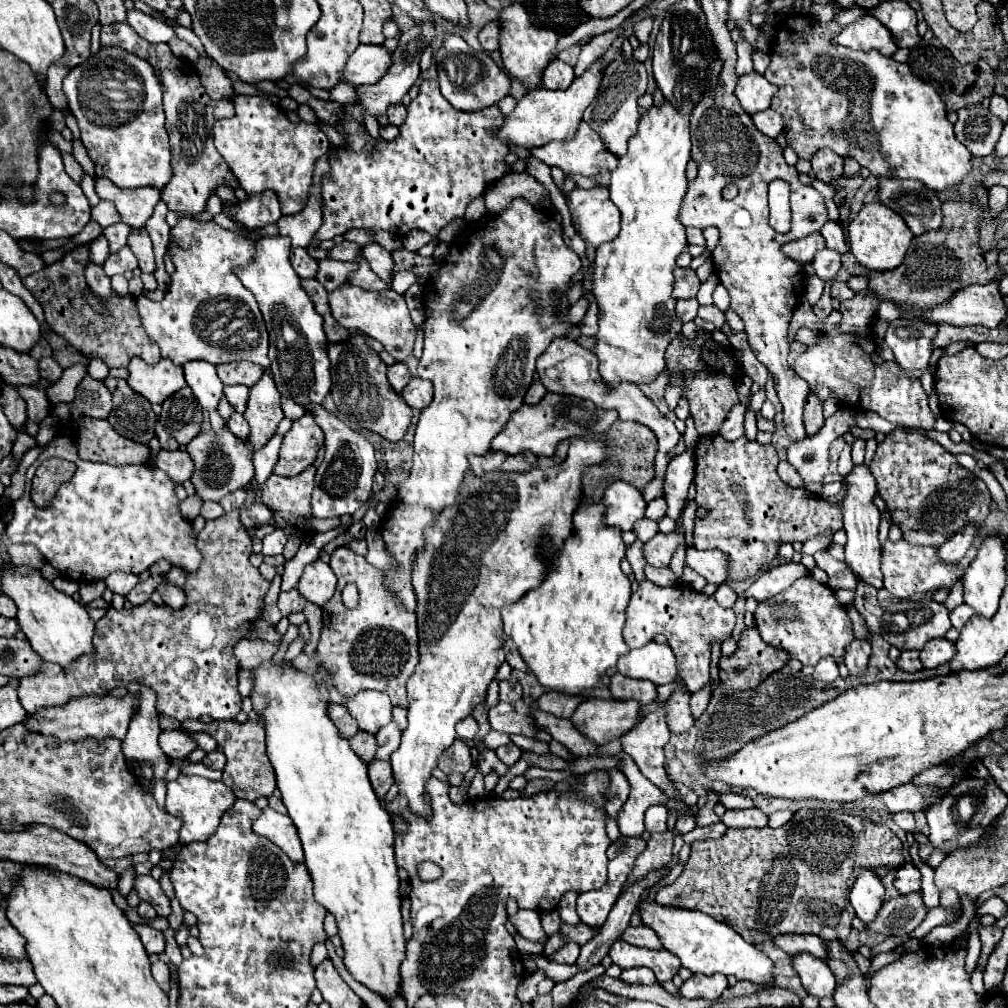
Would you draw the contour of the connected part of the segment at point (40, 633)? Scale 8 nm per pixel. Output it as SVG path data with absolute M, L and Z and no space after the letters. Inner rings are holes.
M3 564L3 568L9 568L1 576L1 588L3 594L7 594L17 604L17 622L21 630L25 632L27 640L31 642L33 650L37 650L43 660L55 662L61 668L67 668L77 658L85 654L93 654L93 636L95 636L95 622L89 618L89 612L81 602L75 602L71 596L57 592L51 582L47 582L39 570L33 570L29 566L13 566Z

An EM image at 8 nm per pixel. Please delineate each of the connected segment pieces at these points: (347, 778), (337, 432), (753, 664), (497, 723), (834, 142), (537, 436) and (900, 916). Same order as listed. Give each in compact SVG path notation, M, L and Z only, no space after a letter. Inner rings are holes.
M281 660L281 662L261 662L257 668L253 668L253 690L257 694L261 694L267 700L265 710L261 712L261 718L265 722L265 730L267 730L267 756L269 762L275 770L277 776L277 788L281 790L281 800L289 812L289 818L293 820L299 838L303 842L303 850L305 850L305 866L309 868L309 874L313 878L313 888L315 888L315 900L319 904L323 904L335 918L337 918L337 926L339 926L339 936L343 940L343 948L345 948L345 966L347 970L353 974L355 980L359 980L361 984L365 984L367 988L371 988L377 994L383 996L395 996L399 994L399 964L403 960L405 954L405 938L403 938L403 920L401 920L401 898L399 898L399 876L397 876L397 864L395 864L395 854L393 854L393 824L391 824L391 816L389 812L383 808L381 800L377 798L371 780L367 776L367 764L351 750L349 740L345 740L337 726L333 724L333 720L329 718L329 702L325 702L321 698L321 690L317 686L317 680L307 674L307 672L299 672L289 660Z
M323 406L309 408L315 414L319 428L325 432L325 458L317 468L315 488L311 494L311 514L315 518L339 518L343 514L353 514L371 496L373 476L377 472L375 450L363 434L349 428L343 420L329 414Z
M745 628L737 650L729 658L719 660L719 680L723 692L745 690L757 686L769 672L785 666L789 654L765 644L757 628Z
M523 698L513 704L499 702L487 714L491 730L497 730L497 732L503 732L509 736L513 736L513 734L521 734L521 736L529 736L529 738L535 736L537 726L527 716L527 710L533 706L535 706L535 702L529 698Z
M787 12L781 18L777 18L777 22L775 22L775 36L773 36L773 44L771 44L771 64L765 70L765 78L779 88L777 94L773 96L771 108L777 110L783 116L785 128L789 128L787 130L787 144L799 154L799 158L811 158L819 148L833 148L833 152L837 152L843 158L845 156L855 158L861 166L869 168L869 172L873 176L885 176L885 178L897 178L897 176L899 178L915 178L915 180L921 180L927 188L937 190L937 192L943 192L943 190L949 190L949 188L955 188L957 184L961 184L963 178L967 178L969 172L971 172L971 168L973 168L973 162L971 162L973 156L955 138L953 124L947 120L947 116L945 116L945 104L941 104L941 98L937 96L935 88L931 84L925 84L917 76L913 76L909 72L909 66L907 64L899 64L899 62L895 62L889 56L881 56L881 52L873 52L873 50L871 52L857 52L857 50L849 50L849 48L831 44L833 36L837 34L835 30L841 30L841 26L837 22L823 24L823 22L811 20L809 14L799 14L799 12Z
M547 392L545 398L539 404L523 404L517 408L517 412L511 414L511 420L505 424L505 428L493 438L491 450L499 450L505 454L521 454L525 450L537 454L537 456L553 456L555 446L571 436L587 436L609 430L609 426L617 420L617 412L597 408L591 400L581 400L575 396L563 396L563 394L551 394Z
M915 892L887 900L881 906L881 912L875 916L875 920L869 924L855 918L853 928L879 932L885 936L905 936L913 932L923 922L923 918L925 918L925 906L921 902L921 896Z

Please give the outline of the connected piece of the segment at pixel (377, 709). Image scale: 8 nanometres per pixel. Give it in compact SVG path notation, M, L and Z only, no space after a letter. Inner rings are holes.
M319 666L319 674L323 676L327 690L329 690L329 700L335 704L345 706L351 716L357 720L359 730L369 732L369 734L377 734L377 730L385 724L391 722L391 710L393 704L389 700L389 696L385 696L385 692L375 692L375 690L363 690L357 692L355 696L343 696L331 682L331 674Z

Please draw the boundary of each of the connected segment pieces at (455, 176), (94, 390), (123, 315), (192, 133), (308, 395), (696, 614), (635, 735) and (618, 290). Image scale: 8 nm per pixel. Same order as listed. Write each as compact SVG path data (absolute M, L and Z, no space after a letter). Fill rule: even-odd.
M431 78L423 80L417 98L407 106L407 120L401 124L399 138L393 142L373 140L367 130L349 116L349 120L341 122L341 132L349 132L349 144L329 158L331 180L323 180L323 226L317 230L317 236L321 236L321 240L331 240L353 228L389 230L397 236L405 236L409 230L417 228L437 236L453 218L463 218L469 202L483 196L491 182L511 172L511 164L505 162L509 146L493 136L501 120L503 114L497 104L479 112L455 110L443 98L438 80Z
M85 376L81 384L77 386L77 396L71 404L65 406L53 406L53 412L59 418L71 416L93 416L93 418L107 418L111 412L111 392L101 380L93 380L91 376Z
M85 246L85 248L73 250L69 256L55 262L53 266L47 266L43 272L29 274L27 278L23 278L25 288L41 302L45 312L45 322L49 324L49 328L61 334L69 344L73 344L87 358L103 358L111 368L127 366L133 356L143 358L147 364L157 364L161 360L159 348L157 344L153 344L153 340L149 342L149 336L141 328L133 296L121 298L113 294L111 300L103 300L103 304L109 310L107 318L97 314L87 304L87 300L83 298L87 290L83 268L87 262L89 262L89 250ZM89 320L97 320L97 324L89 324Z
M129 24L101 26L101 46L117 46L123 48L125 52L131 52L147 60L153 66L155 76L163 86L163 108L167 116L165 128L169 132L171 152L173 152L173 180L169 182L169 188L161 192L161 198L167 202L169 210L177 212L179 216L185 216L187 212L193 214L203 212L209 194L219 184L227 182L233 188L239 186L237 180L233 180L233 174L229 172L229 166L225 164L223 156L217 152L213 144L213 124L221 118L233 116L233 102L229 98L221 100L209 98L193 66L179 60L165 42L151 44L143 40Z
M285 236L255 238L257 254L251 266L239 270L237 276L247 290L251 290L263 312L269 330L269 360L271 376L281 396L287 396L307 408L309 404L321 404L331 390L327 336L323 330L323 318L317 314L313 302L299 284L299 276L289 262L291 244Z
M643 580L639 582L639 588L631 594L623 636L629 648L641 648L657 634L663 634L677 656L677 666L679 670L683 670L683 680L689 692L697 692L709 680L711 644L723 644L731 636L733 626L735 612L731 608L721 608L713 596L703 596L701 592L695 592L685 584L663 588L655 586L649 580Z
M667 700L659 702L659 704L657 704L657 710L653 710L653 712L647 714L643 720L639 720L639 722L623 736L621 742L623 742L623 752L627 752L627 754L635 760L635 764L639 766L639 770L643 772L645 778L649 778L657 788L661 788L661 792L663 792L667 798L671 798L671 800L675 800L675 802L683 802L681 796L679 796L679 792L677 792L677 788L671 784L671 780L667 778L665 768L663 768L663 762L665 762L663 746L669 742L669 736L671 736L669 726L667 726L667 710L665 710L665 706L667 706Z
M685 100L683 108L677 110L673 108L669 102L665 102L663 108L651 108L643 118L641 118L641 124L639 124L639 132L629 138L629 152L625 156L619 158L619 166L611 172L611 184L609 184L609 190L611 190L611 200L613 204L621 210L621 232L619 236L609 242L609 244L601 244L601 248L597 248L595 252L595 266L593 266L593 296L595 296L595 302L601 310L601 318L599 318L599 332L595 336L597 344L593 348L593 352L597 354L599 358L599 374L601 378L605 380L605 384L609 388L617 388L623 380L625 382L633 382L633 384L649 384L653 382L665 368L665 350L669 346L669 342L673 340L673 336L677 336L681 332L681 326L683 322L677 318L675 314L675 304L677 300L671 296L673 292L673 268L675 268L675 260L677 256L683 252L683 248L687 246L687 240L685 240L685 226L679 222L679 206L681 206L681 200L687 192L687 178L685 178L685 166L687 162L691 160L691 140L689 140L689 116L691 116L691 110L693 110L693 104L689 104L689 100Z

